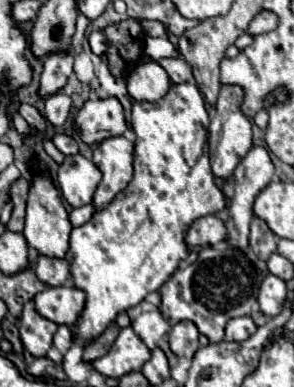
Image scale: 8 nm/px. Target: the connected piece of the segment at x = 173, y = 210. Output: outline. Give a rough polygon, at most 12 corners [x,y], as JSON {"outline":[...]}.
{"outline":[[197,85],[133,102],[133,178],[71,232],[75,340],[177,270],[225,208]]}

